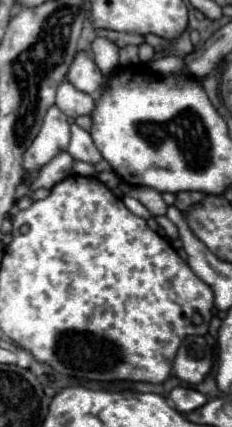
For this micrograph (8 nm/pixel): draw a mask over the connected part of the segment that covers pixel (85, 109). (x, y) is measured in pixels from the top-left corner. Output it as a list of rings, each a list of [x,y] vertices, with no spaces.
[[[63,82],[57,88],[57,102],[55,104],[69,118],[91,116],[93,108],[95,108],[95,98],[91,94],[85,94],[81,90],[77,90],[73,84]]]

